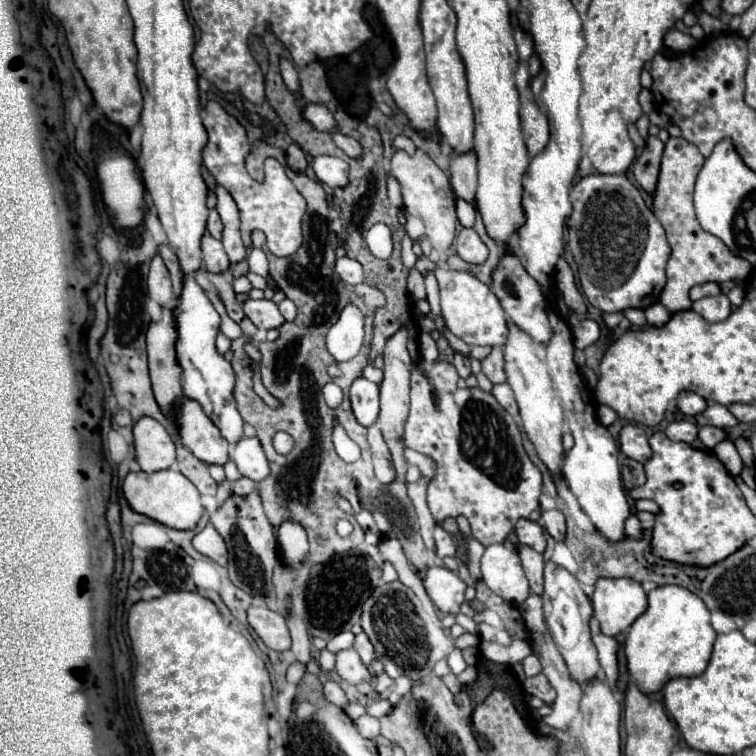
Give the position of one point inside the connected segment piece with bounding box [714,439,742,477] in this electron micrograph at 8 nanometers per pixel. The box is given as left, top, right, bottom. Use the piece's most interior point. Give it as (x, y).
(726, 452)

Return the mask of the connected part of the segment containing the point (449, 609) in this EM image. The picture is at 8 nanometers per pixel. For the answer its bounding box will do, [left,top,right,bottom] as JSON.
[424,567,466,615]

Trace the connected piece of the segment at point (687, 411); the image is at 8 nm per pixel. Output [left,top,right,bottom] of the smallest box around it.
[676,391,708,417]

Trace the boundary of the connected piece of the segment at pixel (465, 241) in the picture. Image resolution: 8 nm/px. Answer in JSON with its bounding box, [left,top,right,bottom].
[456,229,488,263]

